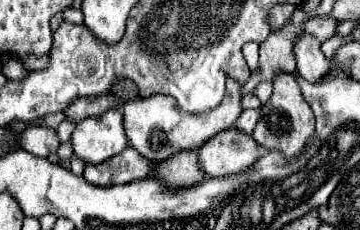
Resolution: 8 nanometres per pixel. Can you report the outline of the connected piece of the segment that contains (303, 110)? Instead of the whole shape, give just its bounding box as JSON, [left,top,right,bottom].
[253,73,315,157]

